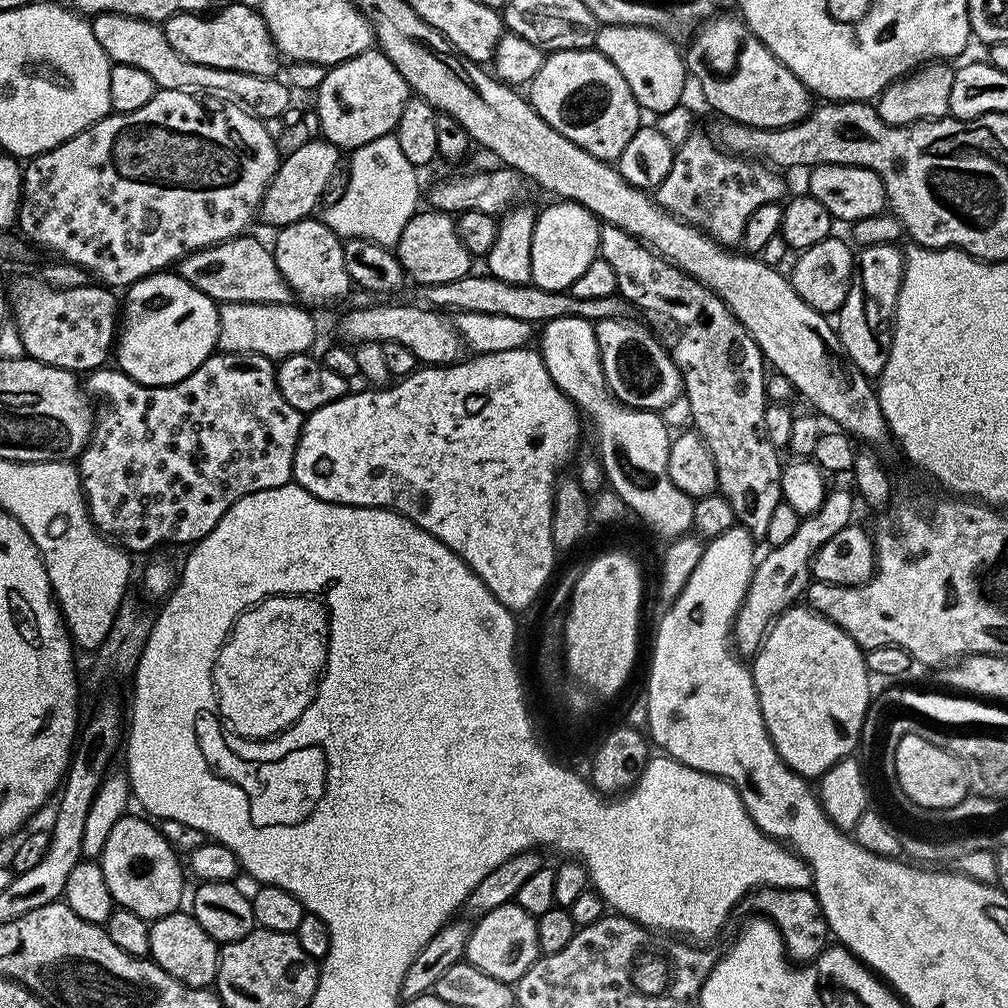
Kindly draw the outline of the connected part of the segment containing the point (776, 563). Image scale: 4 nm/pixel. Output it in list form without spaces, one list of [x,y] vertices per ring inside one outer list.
[[[840,488],[837,492],[829,491],[824,497],[822,506],[817,512],[803,517],[794,530],[794,535],[782,546],[769,547],[768,553],[759,557],[758,563],[752,569],[752,581],[748,587],[746,598],[736,615],[736,623],[732,625],[734,648],[741,657],[752,658],[759,652],[764,637],[767,636],[772,623],[776,621],[786,609],[793,607],[796,600],[805,595],[812,580],[812,559],[820,553],[820,548],[838,534],[838,530],[853,523],[852,496],[853,493]]]

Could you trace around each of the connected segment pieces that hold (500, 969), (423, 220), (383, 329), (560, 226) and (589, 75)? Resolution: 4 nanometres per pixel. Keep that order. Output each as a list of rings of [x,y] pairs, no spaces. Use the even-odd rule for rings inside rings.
[[[515,902],[503,904],[484,913],[471,925],[464,955],[467,963],[490,974],[490,978],[498,978],[502,982],[515,985],[541,955],[536,917],[526,914],[526,910],[522,910],[522,906],[518,906]]]
[[[431,210],[417,211],[416,215],[406,222],[406,230],[402,230],[400,240],[394,245],[396,257],[405,273],[412,276],[421,286],[452,283],[469,275],[473,257],[469,256],[466,246],[456,233],[456,220],[447,212]]]
[[[373,302],[367,308],[349,307],[349,312],[340,320],[340,336],[349,345],[357,346],[364,343],[378,343],[383,346],[397,344],[400,348],[405,348],[412,356],[417,356],[424,366],[447,366],[455,364],[461,359],[462,341],[460,333],[456,331],[455,323],[451,319],[447,320],[445,313],[440,310],[433,310],[431,307],[423,306],[419,308],[416,304],[384,304],[388,302]]]
[[[560,200],[552,202],[549,208],[541,207],[530,246],[531,283],[544,291],[567,293],[573,282],[598,258],[601,225],[593,212],[573,200]]]
[[[595,47],[547,53],[528,90],[532,108],[551,128],[599,160],[619,161],[622,150],[642,126],[642,109],[626,86],[626,78]]]

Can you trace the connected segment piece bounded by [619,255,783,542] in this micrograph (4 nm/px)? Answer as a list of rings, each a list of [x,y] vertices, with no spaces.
[[[655,255],[652,259],[652,276],[648,276],[648,284],[640,284],[640,280],[628,280],[628,284],[624,284],[624,289],[619,292],[621,297],[628,302],[633,302],[640,306],[644,310],[648,310],[654,314],[665,316],[666,319],[674,322],[680,327],[680,334],[676,344],[671,345],[670,355],[675,362],[677,368],[681,374],[682,390],[688,400],[688,408],[692,414],[693,429],[703,437],[707,442],[708,449],[711,452],[711,456],[714,458],[717,489],[719,493],[727,499],[729,502],[735,519],[751,533],[755,541],[760,542],[766,538],[766,529],[770,526],[771,515],[774,514],[774,509],[783,501],[783,492],[781,490],[781,474],[783,472],[782,459],[780,460],[778,454],[779,449],[772,445],[768,440],[767,430],[765,428],[765,410],[768,405],[768,397],[766,393],[767,377],[764,376],[764,368],[766,369],[766,361],[764,355],[761,354],[760,348],[757,343],[754,342],[751,334],[745,329],[740,322],[738,322],[731,311],[725,306],[725,304],[718,299],[714,293],[709,291],[702,284],[698,284],[693,276],[687,276],[685,272],[681,272],[680,269],[675,268],[673,264],[669,264],[663,256]]]

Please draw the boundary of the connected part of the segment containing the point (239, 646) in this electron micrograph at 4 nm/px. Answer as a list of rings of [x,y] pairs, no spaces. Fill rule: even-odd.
[[[268,600],[264,608],[256,608],[252,616],[244,616],[240,624],[236,624],[236,636],[232,636],[232,644],[224,648],[224,656],[220,656],[220,668],[216,668],[216,684],[220,684],[220,704],[224,704],[224,716],[240,728],[240,732],[248,732],[248,736],[268,736],[268,732],[276,732],[276,728],[284,728],[304,704],[308,704],[308,696],[312,696],[312,680],[316,680],[316,668],[320,668],[320,660],[324,660],[324,612],[316,608],[316,604],[308,604],[308,600]]]

